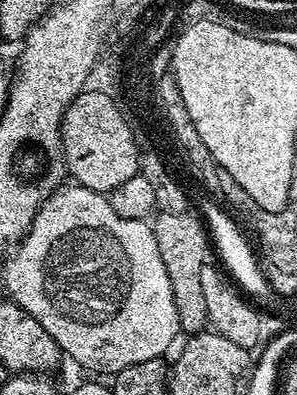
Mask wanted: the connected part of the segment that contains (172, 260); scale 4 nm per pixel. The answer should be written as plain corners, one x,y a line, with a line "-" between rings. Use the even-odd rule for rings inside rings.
185,209
181,212
162,210
151,223
153,236
159,245
159,257
163,257
163,265
167,265
167,275
171,277
179,325
186,336
195,335
209,327
207,304
203,298
203,284
199,273
203,273
207,266
208,259
205,258
209,253
211,255
211,242
206,224
197,215
195,217
189,213

